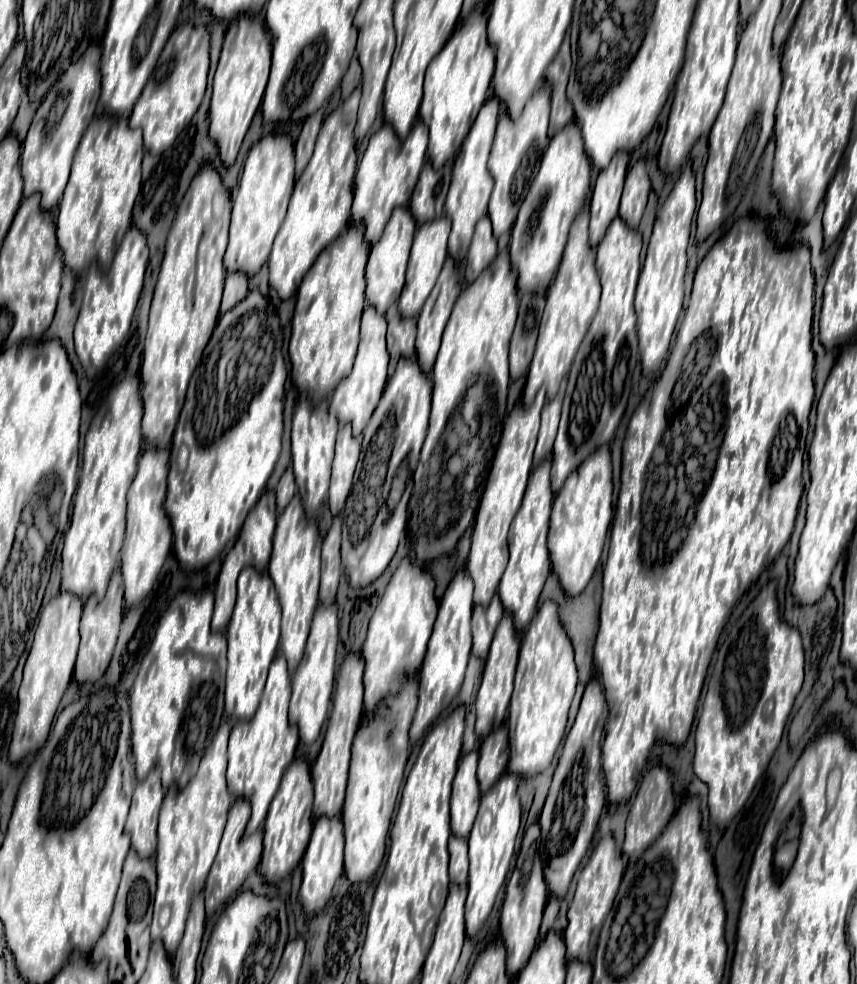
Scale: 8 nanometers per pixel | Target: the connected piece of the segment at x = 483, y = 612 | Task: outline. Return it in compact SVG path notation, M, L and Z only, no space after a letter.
M496 596L496 600L492 600L492 604L488 604L488 608L476 608L472 610L472 636L474 636L474 646L472 652L476 656L480 656L482 660L488 654L494 630L502 618L504 606L500 604L500 598Z

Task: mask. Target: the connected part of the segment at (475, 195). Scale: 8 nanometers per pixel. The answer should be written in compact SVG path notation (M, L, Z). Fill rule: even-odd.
M494 96L488 98L484 102L484 108L480 108L480 112L476 116L476 124L472 124L472 132L468 132L468 140L464 140L464 148L460 148L460 156L456 156L454 166L452 166L452 182L450 182L450 190L446 196L444 212L452 220L452 230L450 230L450 238L448 238L448 254L458 264L466 258L466 252L468 252L468 246L472 240L472 232L474 232L474 224L488 212L488 198L492 192L492 176L486 170L486 160L488 160L490 146L492 146L498 112L500 112L498 100Z

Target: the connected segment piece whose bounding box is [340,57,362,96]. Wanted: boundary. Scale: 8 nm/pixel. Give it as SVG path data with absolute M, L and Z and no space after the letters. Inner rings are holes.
M353 57L346 74L344 74L344 78L342 78L342 82L340 82L340 90L342 90L342 96L348 96L348 94L354 90L354 86L357 86L360 82L361 76L361 66L357 58Z

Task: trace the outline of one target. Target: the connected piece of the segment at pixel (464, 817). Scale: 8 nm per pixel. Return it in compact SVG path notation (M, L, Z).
M478 750L464 754L458 762L456 778L452 784L452 802L450 802L450 826L454 836L468 838L480 802L480 784L476 778Z

